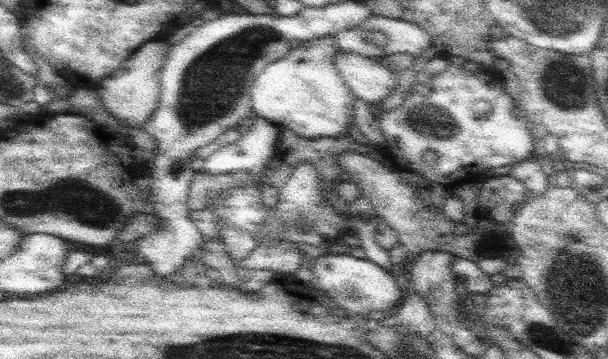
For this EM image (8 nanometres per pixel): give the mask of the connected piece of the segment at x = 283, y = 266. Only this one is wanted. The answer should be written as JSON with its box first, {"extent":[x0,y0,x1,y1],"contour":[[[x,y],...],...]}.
{"extent":[232,237,303,273],"contour":[[[281,237],[280,243],[274,246],[257,246],[246,259],[240,259],[240,261],[232,261],[237,268],[244,268],[246,270],[267,270],[278,273],[296,273],[300,270],[302,265],[303,251],[298,248],[299,243],[286,240]]]}

